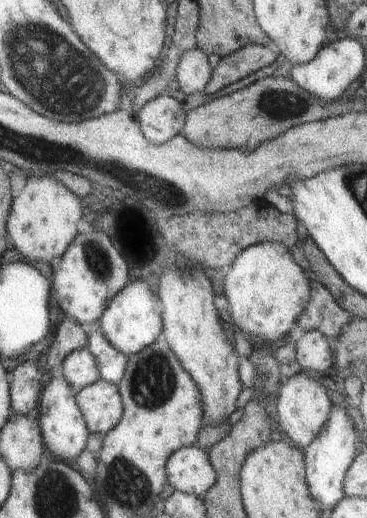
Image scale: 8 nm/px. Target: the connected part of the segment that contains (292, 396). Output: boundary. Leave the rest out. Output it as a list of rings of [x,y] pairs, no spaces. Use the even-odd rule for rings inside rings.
[[[302,371],[289,378],[283,379],[277,396],[277,412],[274,417],[276,425],[282,429],[300,449],[305,449],[311,440],[325,428],[332,402],[327,395],[327,390],[321,383],[315,381]]]

